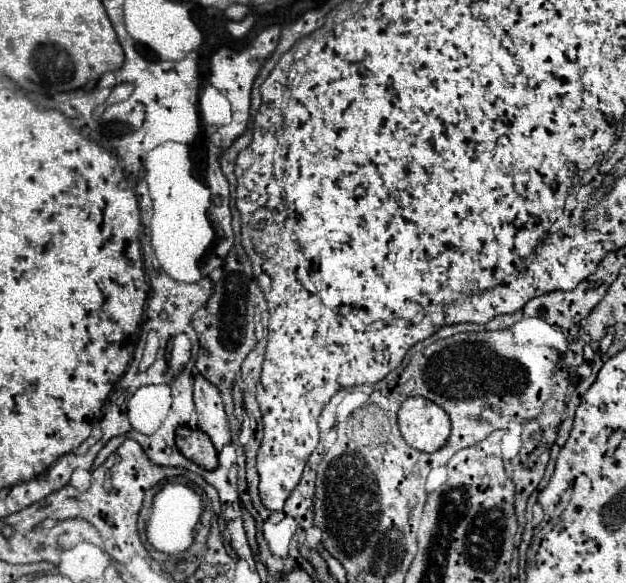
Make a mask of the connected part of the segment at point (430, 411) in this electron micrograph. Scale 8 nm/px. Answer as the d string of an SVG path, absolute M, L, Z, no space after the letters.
M412 396L402 402L398 412L398 426L404 440L412 448L422 452L436 452L448 442L452 422L448 414L434 402L422 396Z

